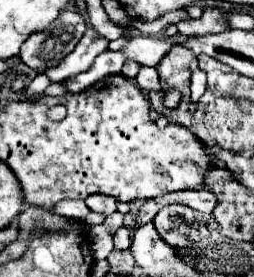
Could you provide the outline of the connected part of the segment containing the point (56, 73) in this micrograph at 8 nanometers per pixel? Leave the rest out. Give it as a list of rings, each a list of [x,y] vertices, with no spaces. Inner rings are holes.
[[[88,28],[88,32],[76,44],[74,52],[70,52],[70,56],[66,56],[66,60],[62,60],[62,64],[58,64],[58,68],[50,68],[50,72],[46,72],[46,76],[52,82],[60,82],[70,76],[82,74],[92,66],[94,58],[106,50],[108,50],[108,40],[104,36],[100,36],[94,28]]]

